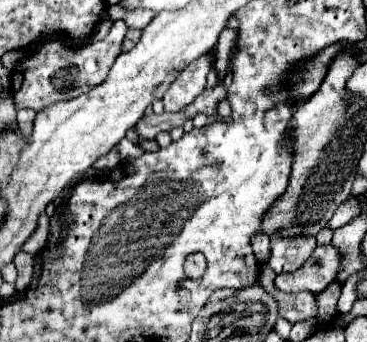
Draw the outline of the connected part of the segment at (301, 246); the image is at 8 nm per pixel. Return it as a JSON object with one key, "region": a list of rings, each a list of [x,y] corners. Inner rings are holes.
{"region":[[[276,231],[272,235],[272,255],[268,263],[276,273],[296,271],[312,255],[314,247],[314,237],[284,237]]]}

